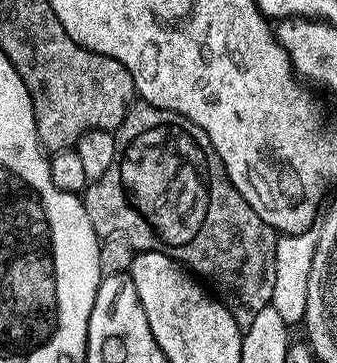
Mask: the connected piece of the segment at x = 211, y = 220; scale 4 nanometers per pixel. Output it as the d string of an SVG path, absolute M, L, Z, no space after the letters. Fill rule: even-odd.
M139 102L137 105L131 106L124 117L124 121L116 128L116 134L112 139L112 154L114 160L110 163L110 167L106 169L102 177L89 182L86 190L82 193L85 213L88 215L88 219L92 221L93 231L103 238L115 235L124 236L131 244L133 250L137 252L154 251L169 255L183 268L193 272L199 280L209 284L213 294L230 310L233 319L238 323L239 327L244 329L248 325L252 325L252 317L256 317L256 313L260 313L260 309L270 306L272 285L274 284L274 244L276 242L276 232L273 227L269 227L258 216L256 209L252 209L252 205L248 205L248 201L244 201L244 197L240 197L240 193L232 185L229 177L227 177L224 165L220 161L212 141L208 141L208 133L204 133L204 129L200 129L200 125L192 125L192 121L188 121L183 115L177 115L168 109L153 107L150 103Z

